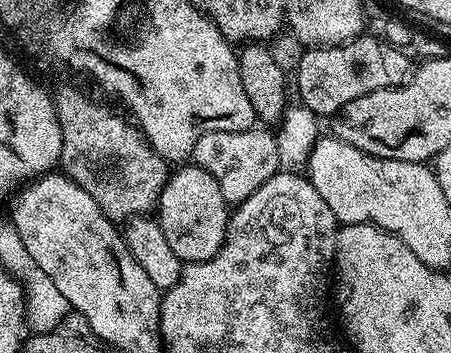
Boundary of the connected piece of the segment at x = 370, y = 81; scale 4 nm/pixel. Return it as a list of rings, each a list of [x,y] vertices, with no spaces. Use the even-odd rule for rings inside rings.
[[[363,34],[345,44],[310,46],[298,60],[292,80],[298,83],[301,107],[312,110],[319,118],[333,117],[348,102],[369,92],[396,88],[405,84],[412,72],[412,61],[399,48],[381,38]]]

